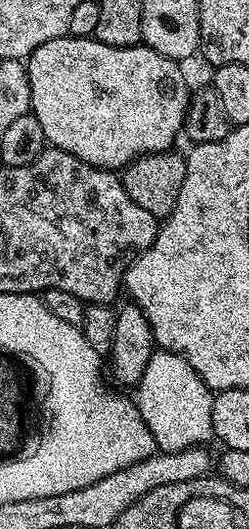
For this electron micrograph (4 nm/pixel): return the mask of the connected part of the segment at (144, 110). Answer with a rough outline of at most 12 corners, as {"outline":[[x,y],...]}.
{"outline":[[145,44],[26,57],[51,148],[121,170],[175,147],[191,89]]}

